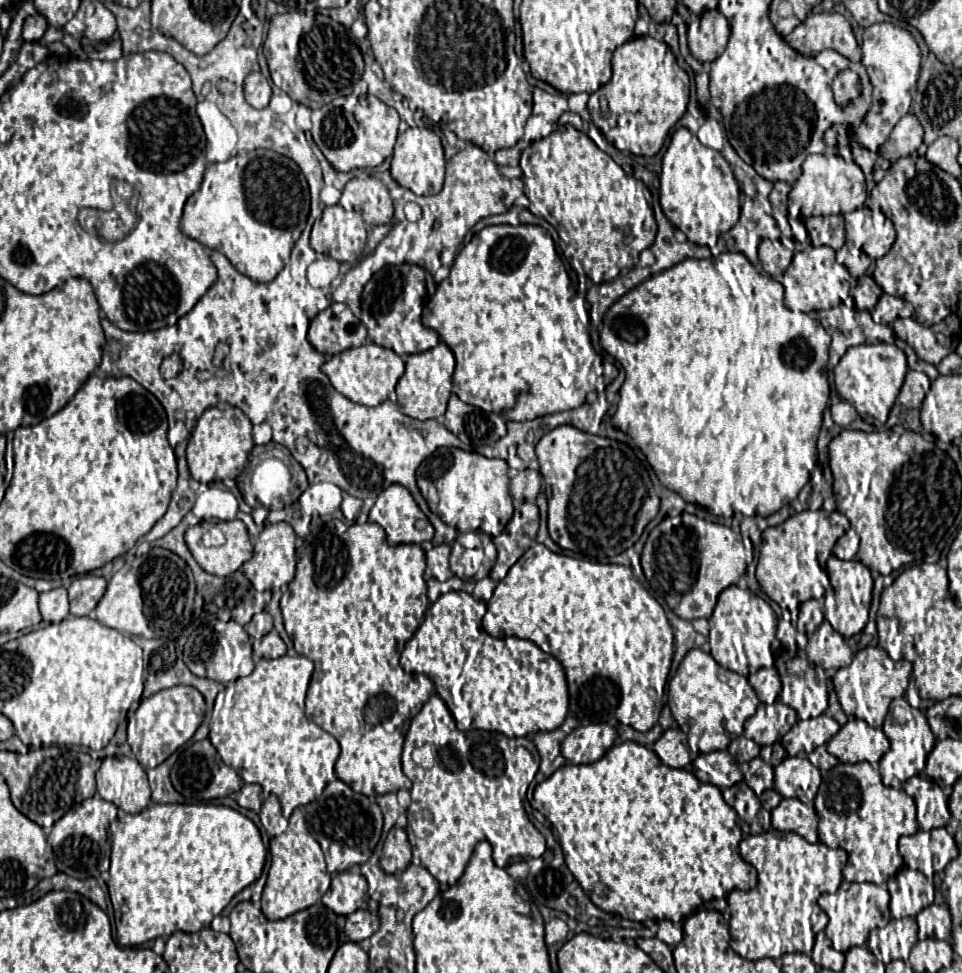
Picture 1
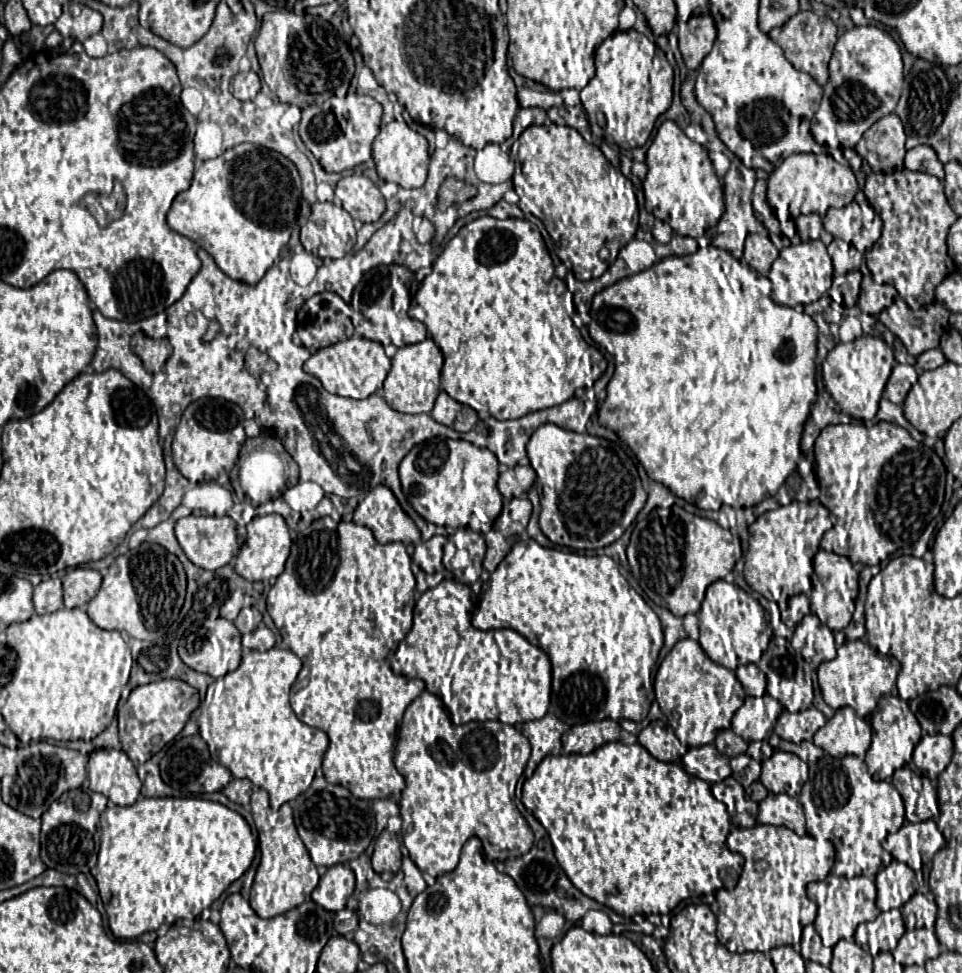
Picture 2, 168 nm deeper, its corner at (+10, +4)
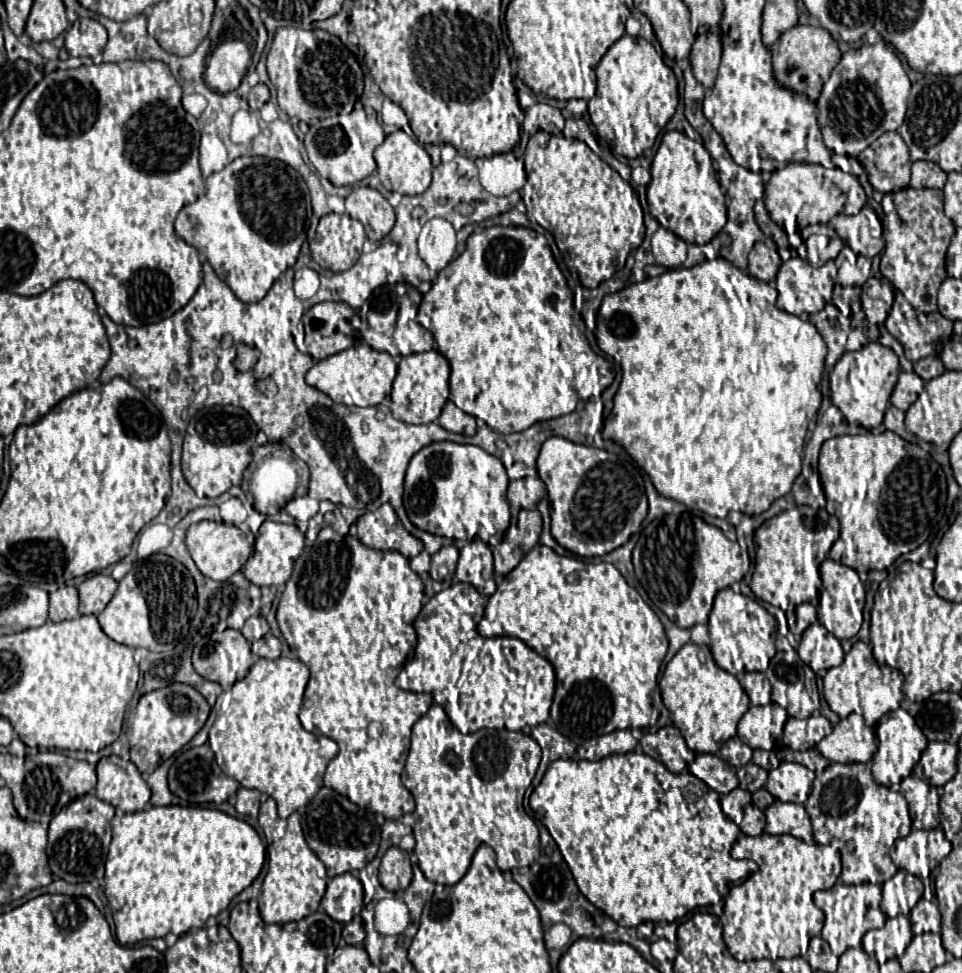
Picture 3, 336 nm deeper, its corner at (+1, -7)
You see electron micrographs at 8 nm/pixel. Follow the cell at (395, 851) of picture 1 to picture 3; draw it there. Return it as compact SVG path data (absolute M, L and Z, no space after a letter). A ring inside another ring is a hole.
M390 847L380 865L380 883L388 891L406 889L412 881L412 865L410 855L398 847Z

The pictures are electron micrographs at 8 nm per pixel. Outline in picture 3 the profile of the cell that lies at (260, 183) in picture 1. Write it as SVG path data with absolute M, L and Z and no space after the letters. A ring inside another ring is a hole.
M204 129L201 132L199 157L206 193L198 197L196 203L186 205L178 213L178 219L174 223L176 233L188 245L196 247L200 253L206 255L216 275L232 289L232 293L240 301L256 303L264 299L272 283L286 269L294 266L300 247L306 241L306 203L308 203L306 181L286 163L268 157L238 157L230 163L222 139L216 133L206 133Z

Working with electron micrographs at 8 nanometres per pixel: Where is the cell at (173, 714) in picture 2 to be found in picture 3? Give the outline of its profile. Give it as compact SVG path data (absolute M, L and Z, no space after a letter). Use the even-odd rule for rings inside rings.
M172 683L164 689L156 689L142 695L134 709L133 721L127 732L130 761L144 777L148 777L148 773L152 773L160 763L180 751L202 729L208 719L208 713L208 701L194 687L184 683Z

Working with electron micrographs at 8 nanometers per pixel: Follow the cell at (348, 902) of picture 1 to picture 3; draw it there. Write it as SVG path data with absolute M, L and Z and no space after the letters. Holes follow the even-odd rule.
M344 873L328 881L328 889L322 899L322 909L333 920L345 924L361 912L364 906L363 897L360 879L350 873Z

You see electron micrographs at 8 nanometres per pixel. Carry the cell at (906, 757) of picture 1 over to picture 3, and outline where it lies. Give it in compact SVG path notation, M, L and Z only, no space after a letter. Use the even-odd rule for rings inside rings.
M896 709L896 711L884 715L878 721L874 731L876 731L876 739L878 739L878 751L872 759L874 781L878 785L886 785L886 787L898 791L902 779L906 779L912 773L914 765L920 761L920 755L926 749L928 741L926 741L926 737L922 737L922 731L918 729L918 725L914 725L914 717L910 717L910 713L904 709Z

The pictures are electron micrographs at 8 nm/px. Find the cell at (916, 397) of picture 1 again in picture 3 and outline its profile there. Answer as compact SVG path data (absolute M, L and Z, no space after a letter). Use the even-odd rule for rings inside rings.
M902 371L898 377L898 383L894 387L894 393L890 397L890 403L902 411L906 411L922 393L924 381L916 373L906 373Z

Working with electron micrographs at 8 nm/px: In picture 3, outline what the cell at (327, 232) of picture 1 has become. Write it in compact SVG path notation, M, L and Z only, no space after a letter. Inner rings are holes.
M328 213L320 219L316 237L310 241L312 259L322 269L346 271L362 255L364 241L366 233L360 221L348 215Z

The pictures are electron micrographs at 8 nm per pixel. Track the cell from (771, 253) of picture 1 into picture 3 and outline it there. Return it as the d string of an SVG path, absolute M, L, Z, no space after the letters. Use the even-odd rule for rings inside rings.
M756 243L754 249L750 251L750 257L748 257L748 271L752 277L760 279L760 281L774 281L776 279L776 273L783 261L781 260L777 250L769 249L764 243Z

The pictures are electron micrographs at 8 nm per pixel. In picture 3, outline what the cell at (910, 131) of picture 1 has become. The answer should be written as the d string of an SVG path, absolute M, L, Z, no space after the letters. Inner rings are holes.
M898 131L878 137L878 141L862 151L858 159L876 191L892 193L908 187L912 161L910 151Z

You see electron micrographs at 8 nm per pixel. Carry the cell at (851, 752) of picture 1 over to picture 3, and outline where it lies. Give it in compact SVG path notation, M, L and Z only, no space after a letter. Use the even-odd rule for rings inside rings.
M852 713L824 737L816 749L830 761L836 763L870 763L876 753L874 731L866 727L864 717Z

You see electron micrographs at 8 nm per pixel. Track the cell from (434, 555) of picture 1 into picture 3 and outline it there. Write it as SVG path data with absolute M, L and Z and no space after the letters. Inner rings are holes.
M454 545L442 547L438 553L432 555L432 563L430 563L432 579L434 581L452 579L454 577L454 569L456 569L456 561L458 561L458 549ZM440 569L446 569L446 575Z

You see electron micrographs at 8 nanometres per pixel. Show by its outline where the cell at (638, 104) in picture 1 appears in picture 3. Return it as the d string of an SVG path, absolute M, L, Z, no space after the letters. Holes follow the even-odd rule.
M624 35L606 51L606 55L596 67L596 77L598 77L598 89L596 89L596 95L588 101L588 113L590 113L592 123L596 125L596 133L610 143L614 153L624 155L628 159L640 157L646 149L654 145L658 133L666 127L666 123L676 111L678 83L676 83L674 71L656 53L652 43L648 43L642 37Z

